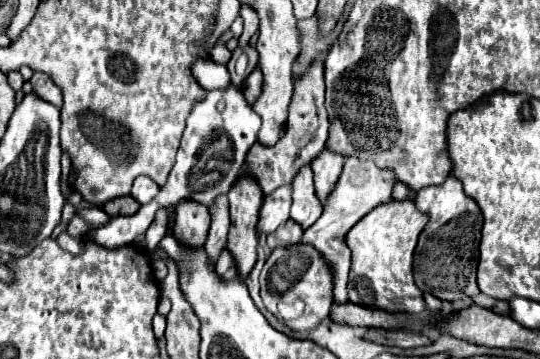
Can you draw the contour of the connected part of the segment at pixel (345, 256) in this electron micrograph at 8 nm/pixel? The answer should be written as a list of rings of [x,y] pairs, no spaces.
[[[347,157],[339,181],[335,183],[333,191],[327,195],[327,201],[325,201],[327,215],[321,215],[321,219],[315,221],[309,233],[305,233],[303,237],[303,241],[315,245],[315,249],[319,249],[319,253],[323,253],[323,257],[327,257],[327,261],[331,263],[333,273],[335,273],[335,303],[337,305],[347,301],[347,273],[351,265],[351,253],[345,243],[345,235],[351,231],[351,227],[357,221],[361,221],[377,205],[393,201],[391,193],[393,193],[395,183],[397,183],[397,175],[393,169],[381,169],[373,161]]]

